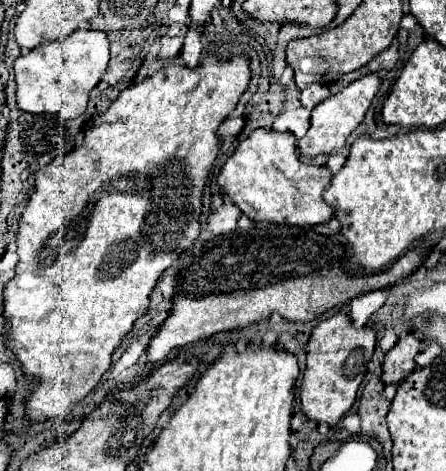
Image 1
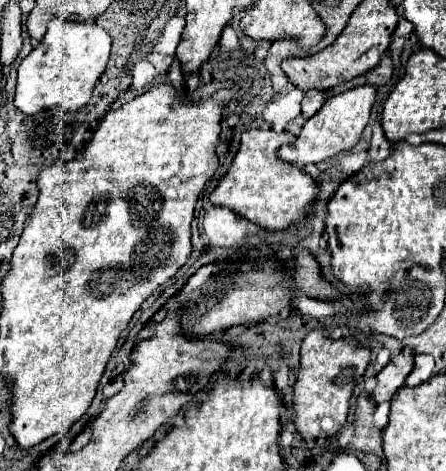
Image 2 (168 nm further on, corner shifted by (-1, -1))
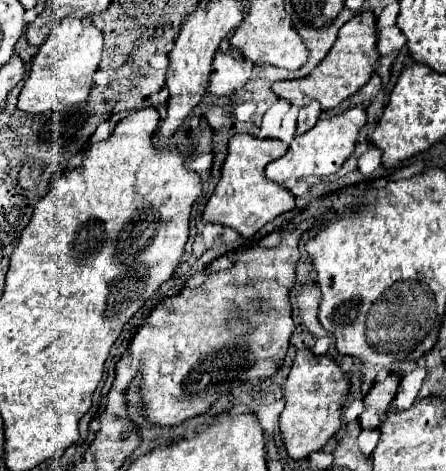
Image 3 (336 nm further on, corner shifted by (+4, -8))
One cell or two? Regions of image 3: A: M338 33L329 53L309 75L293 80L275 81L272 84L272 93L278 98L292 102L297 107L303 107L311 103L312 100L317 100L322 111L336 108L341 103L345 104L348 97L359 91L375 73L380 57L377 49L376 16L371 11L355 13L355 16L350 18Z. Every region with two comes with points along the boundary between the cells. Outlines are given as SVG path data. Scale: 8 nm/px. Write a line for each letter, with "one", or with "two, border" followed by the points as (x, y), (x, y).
A: one

